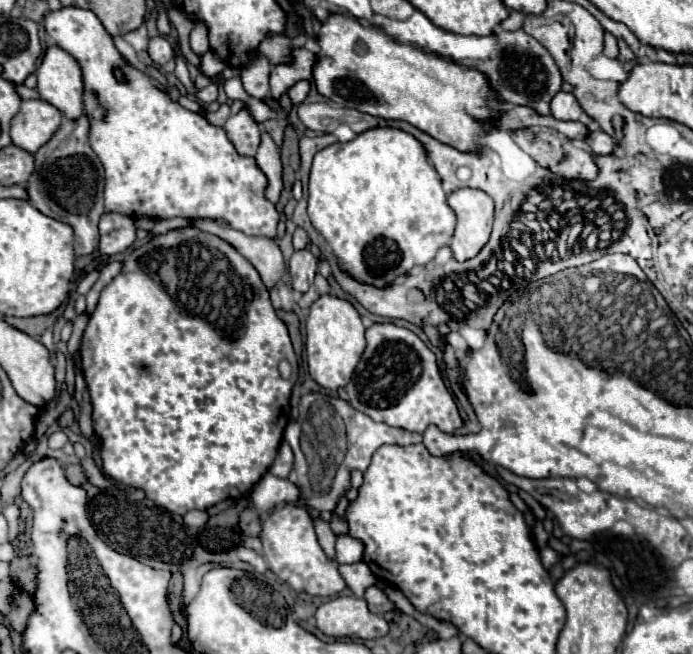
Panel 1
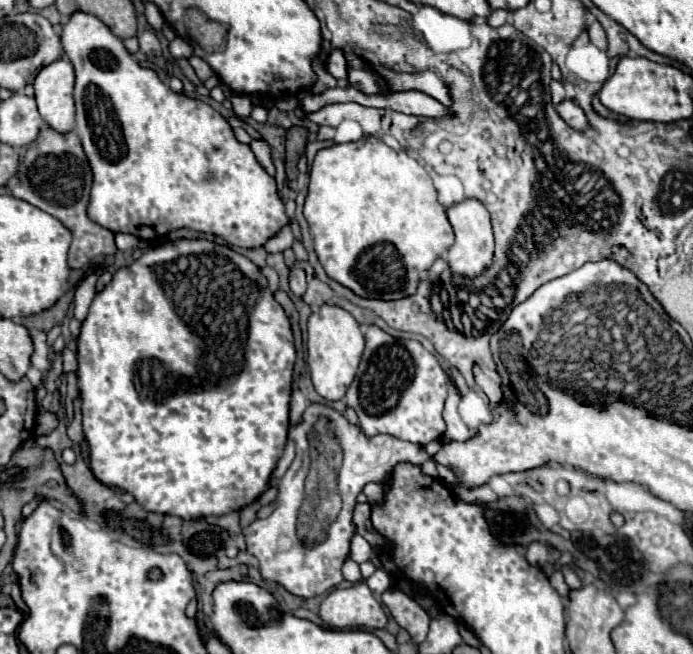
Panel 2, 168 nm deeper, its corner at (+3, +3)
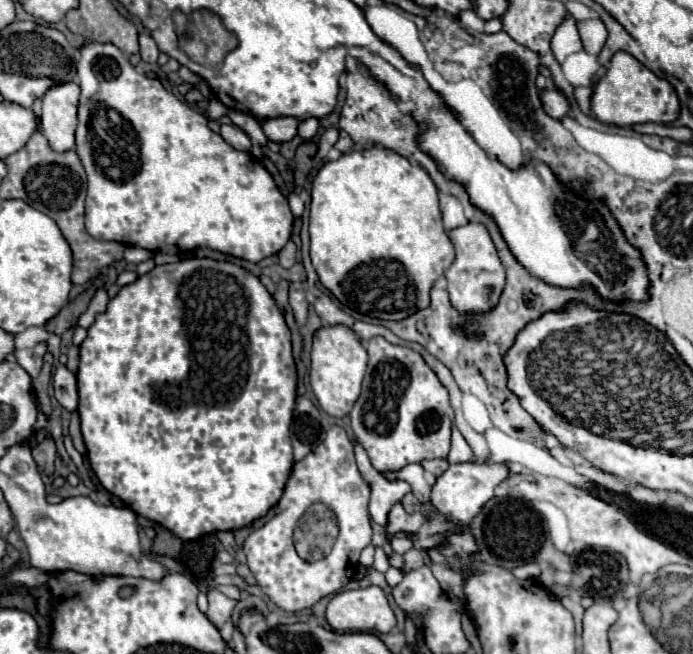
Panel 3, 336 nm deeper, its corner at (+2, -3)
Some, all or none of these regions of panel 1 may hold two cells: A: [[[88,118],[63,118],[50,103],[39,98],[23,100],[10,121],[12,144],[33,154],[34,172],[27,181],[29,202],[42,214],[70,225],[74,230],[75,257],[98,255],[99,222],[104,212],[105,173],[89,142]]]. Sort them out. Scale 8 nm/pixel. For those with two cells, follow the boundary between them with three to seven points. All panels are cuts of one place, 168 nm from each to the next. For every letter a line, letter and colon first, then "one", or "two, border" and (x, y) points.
A: two, border (63, 118), (53, 135), (33, 154)

